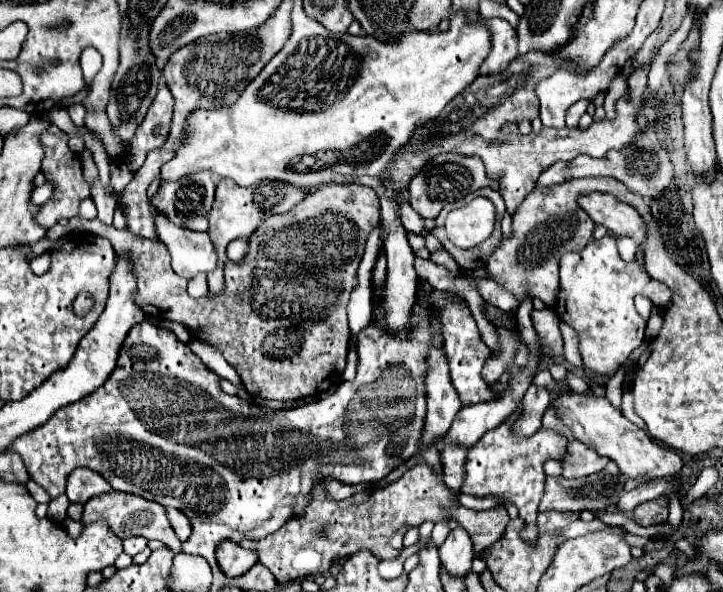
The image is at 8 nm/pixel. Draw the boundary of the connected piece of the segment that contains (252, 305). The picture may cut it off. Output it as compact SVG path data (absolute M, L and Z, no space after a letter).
M325 186L323 190L317 190L313 194L309 194L303 202L299 202L293 210L289 210L285 216L271 216L267 218L259 230L255 230L255 234L251 234L251 240L249 240L249 250L245 254L245 258L241 258L239 262L225 262L225 292L221 296L215 298L215 304L199 304L199 300L202 298L190 297L187 293L188 281L180 276L177 276L171 268L171 258L169 258L169 252L167 248L163 246L163 242L159 240L145 240L145 238L139 238L135 234L131 234L129 230L117 230L115 226L107 226L103 224L101 220L85 220L81 216L75 216L69 220L69 224L73 228L79 228L83 232L91 232L95 236L103 236L107 240L111 240L113 248L117 252L131 252L133 254L133 266L135 266L135 276L139 280L139 286L137 286L137 296L135 296L135 304L147 314L147 316L153 316L153 318L169 318L169 320L175 320L175 322L181 322L181 324L187 324L189 330L193 326L195 332L191 332L191 338L195 340L203 340L203 342L209 342L213 346L217 346L225 360L237 370L245 390L253 396L253 398L265 398L265 400L301 400L301 398L309 398L309 396L315 396L315 394L321 394L325 390L329 390L329 386L337 384L341 380L341 374L345 369L345 358L347 358L347 346L349 346L349 338L351 338L351 330L349 330L349 324L347 324L347 302L349 302L349 294L351 290L355 288L355 272L357 272L357 266L361 262L361 256L363 256L363 250L365 250L365 240L367 236L371 234L371 230L377 226L379 222L379 198L377 194L367 188L367 186Z

